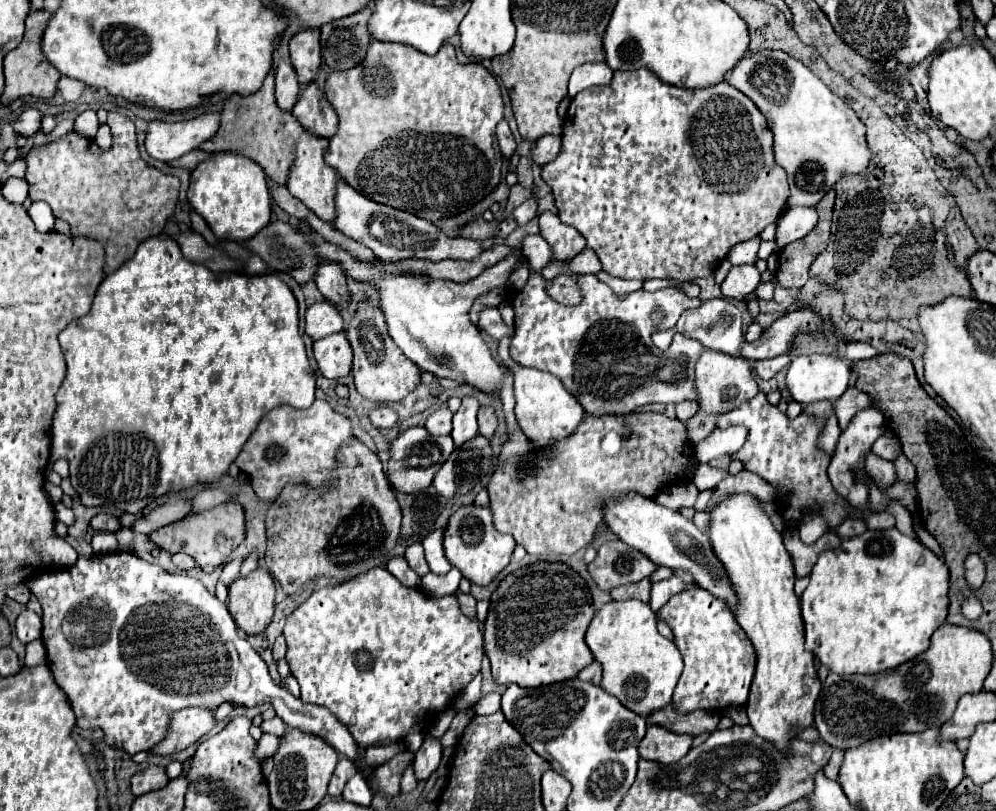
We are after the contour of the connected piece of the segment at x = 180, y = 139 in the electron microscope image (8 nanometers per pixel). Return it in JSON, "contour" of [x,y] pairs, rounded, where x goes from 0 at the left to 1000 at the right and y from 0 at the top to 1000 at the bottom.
{"contour":[[[209,139],[181,152],[151,149],[147,157],[145,181],[151,194],[169,201],[173,196],[181,196],[185,189],[191,189],[201,176],[209,174],[217,164],[219,154],[219,139]]]}

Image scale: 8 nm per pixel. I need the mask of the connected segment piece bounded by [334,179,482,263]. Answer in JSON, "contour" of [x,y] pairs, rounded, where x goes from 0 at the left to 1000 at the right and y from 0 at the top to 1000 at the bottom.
{"contour":[[[339,221],[337,260],[339,260],[339,268],[335,273],[335,280],[343,285],[347,292],[373,307],[373,312],[382,322],[398,324],[404,319],[428,319],[428,322],[440,324],[444,319],[476,319],[484,309],[476,295],[452,295],[432,273],[426,273],[402,258],[373,250],[371,245],[357,238],[343,221]]]}

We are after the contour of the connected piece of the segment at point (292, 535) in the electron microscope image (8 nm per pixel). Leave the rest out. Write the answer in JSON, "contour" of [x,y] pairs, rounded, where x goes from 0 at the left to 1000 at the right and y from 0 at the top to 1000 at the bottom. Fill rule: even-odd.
{"contour":[[[351,541],[337,561],[337,581],[333,581],[327,600],[289,596],[289,600],[285,600],[281,613],[273,620],[267,637],[269,679],[265,689],[287,734],[295,734],[299,724],[317,711],[331,711],[333,719],[345,719],[357,709],[365,709],[369,702],[388,697],[392,679],[398,674],[402,642],[404,633],[382,566],[363,544]]]}

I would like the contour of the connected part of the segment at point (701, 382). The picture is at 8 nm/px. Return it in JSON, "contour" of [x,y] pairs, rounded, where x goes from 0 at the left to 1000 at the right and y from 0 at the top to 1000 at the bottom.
{"contour":[[[709,430],[699,448],[699,480],[703,485],[703,504],[689,522],[691,524],[691,531],[689,531],[691,544],[695,549],[705,544],[711,534],[715,534],[719,529],[717,519],[719,519],[721,509],[729,509],[729,507],[735,507],[737,502],[743,502],[747,494],[755,492],[763,482],[757,462],[755,462],[755,453],[753,453],[751,443],[733,440],[727,435],[713,433],[713,430]]]}

